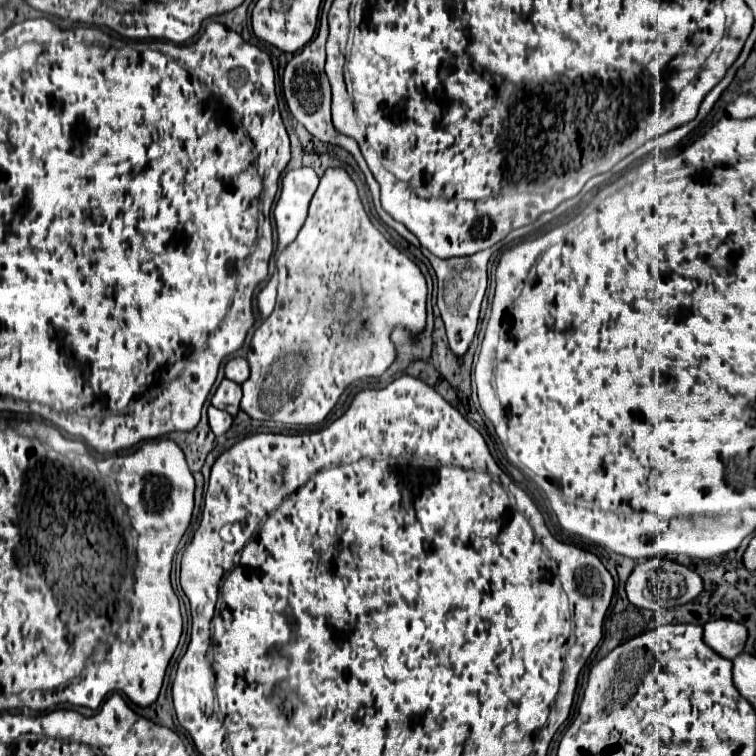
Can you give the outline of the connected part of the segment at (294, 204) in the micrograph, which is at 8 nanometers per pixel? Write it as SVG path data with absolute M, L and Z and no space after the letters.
M303 166L291 170L283 178L283 190L275 206L277 224L277 254L295 238L307 218L307 206L319 186L319 176L313 168Z

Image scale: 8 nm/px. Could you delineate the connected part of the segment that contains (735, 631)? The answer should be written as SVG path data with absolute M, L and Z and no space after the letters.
M713 620L703 626L703 642L723 658L735 658L747 640L743 624L733 620Z

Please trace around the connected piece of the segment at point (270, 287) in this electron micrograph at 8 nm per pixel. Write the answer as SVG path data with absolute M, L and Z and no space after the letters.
M273 274L271 280L265 284L265 288L259 292L257 296L257 306L259 306L259 312L263 318L267 318L271 312L273 312L273 306L275 306L275 294L277 294L277 276Z

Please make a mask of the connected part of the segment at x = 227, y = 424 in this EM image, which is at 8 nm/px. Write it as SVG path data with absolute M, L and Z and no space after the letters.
M209 406L209 426L215 436L223 436L233 426L233 416L223 410L217 410L215 406Z

